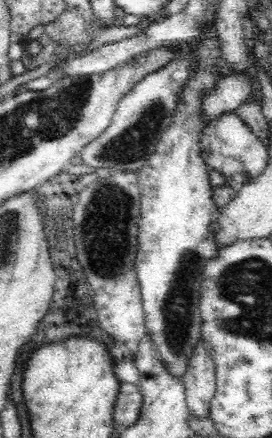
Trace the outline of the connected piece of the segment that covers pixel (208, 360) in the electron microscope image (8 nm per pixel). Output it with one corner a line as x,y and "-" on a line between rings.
200,338
183,378
186,403
193,418
210,416
210,402
216,391
215,367
215,361

